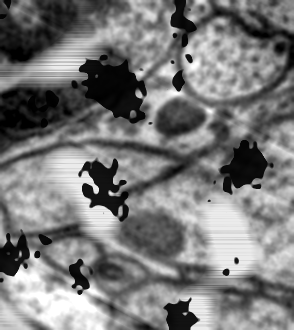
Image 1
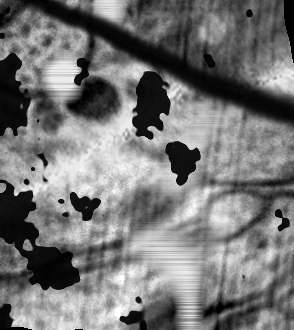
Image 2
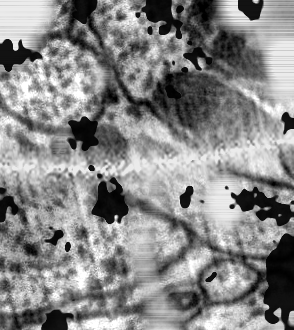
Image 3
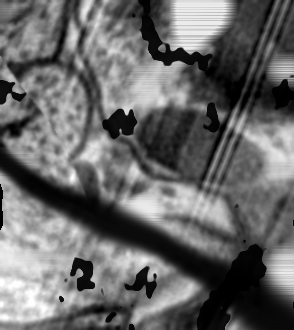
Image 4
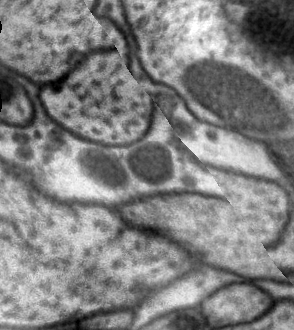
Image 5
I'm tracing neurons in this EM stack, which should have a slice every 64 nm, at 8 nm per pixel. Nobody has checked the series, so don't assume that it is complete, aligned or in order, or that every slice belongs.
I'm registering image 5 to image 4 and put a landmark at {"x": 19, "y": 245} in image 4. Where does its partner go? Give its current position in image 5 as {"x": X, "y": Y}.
{"x": 25, "y": 249}

